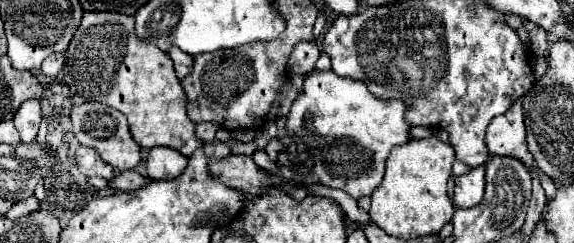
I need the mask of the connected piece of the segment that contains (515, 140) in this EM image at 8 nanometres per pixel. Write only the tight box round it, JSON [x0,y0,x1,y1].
[485,97,557,197]

